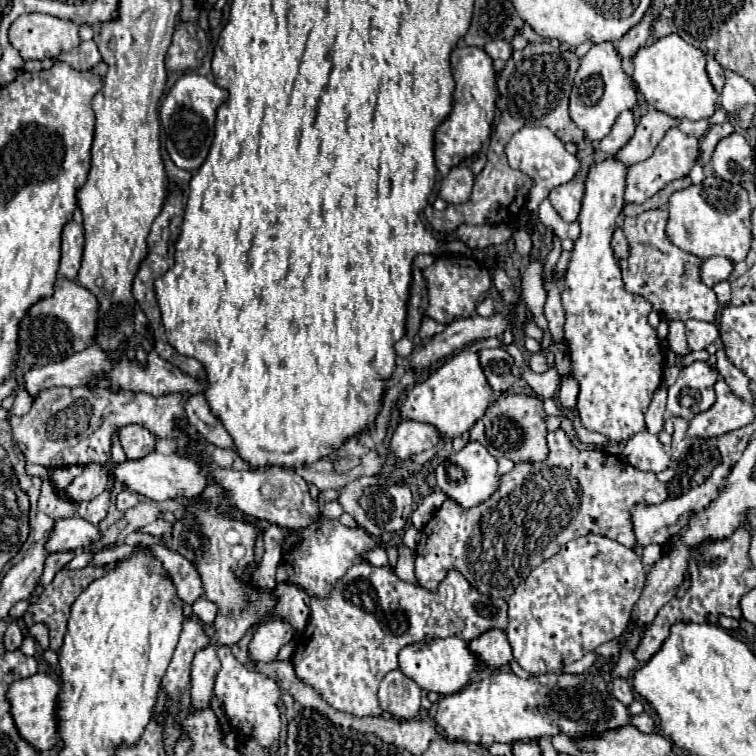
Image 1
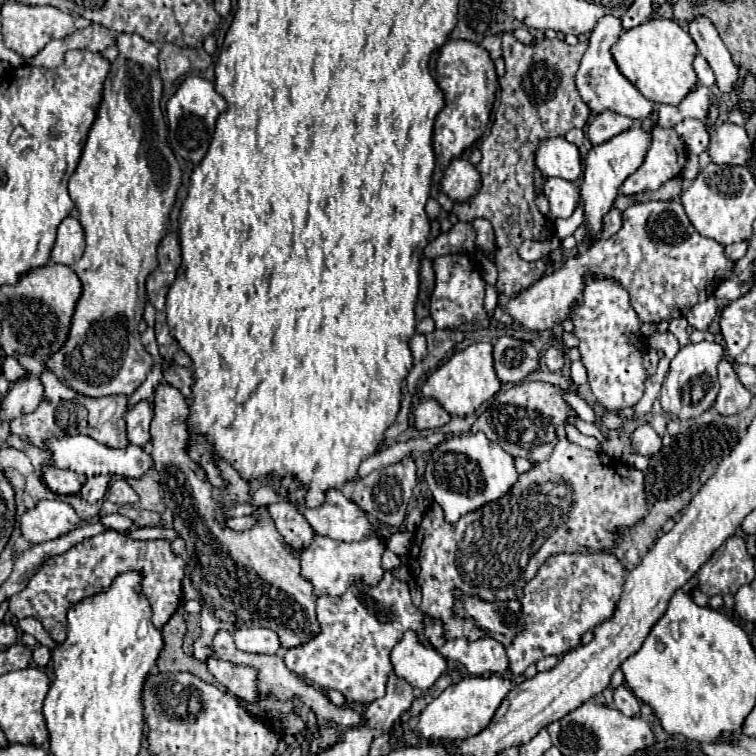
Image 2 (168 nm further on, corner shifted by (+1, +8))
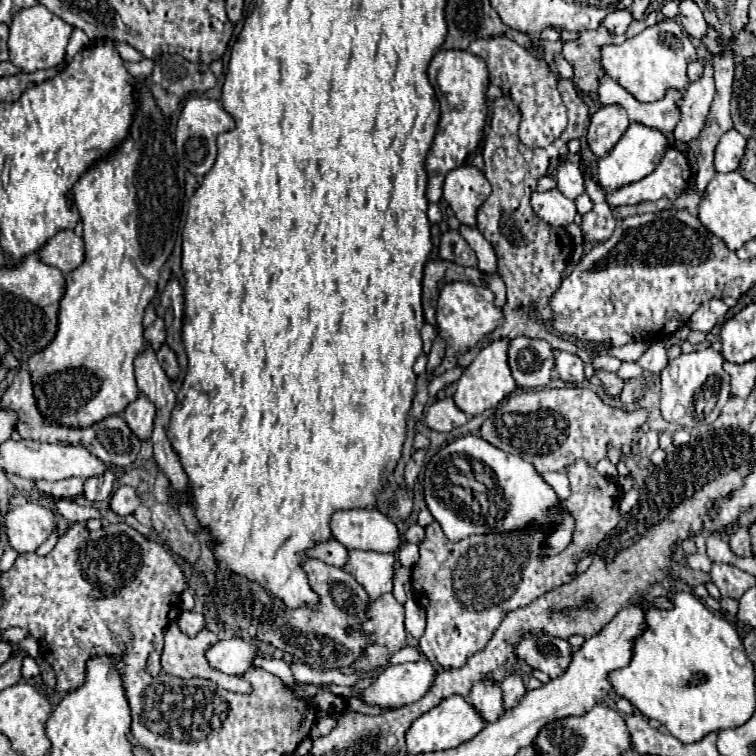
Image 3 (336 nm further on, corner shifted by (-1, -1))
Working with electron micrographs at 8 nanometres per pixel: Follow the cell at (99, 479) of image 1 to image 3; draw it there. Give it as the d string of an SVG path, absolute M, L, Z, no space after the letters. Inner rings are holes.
M62 479L62 481L36 481L36 487L54 499L74 499L82 495L82 479Z

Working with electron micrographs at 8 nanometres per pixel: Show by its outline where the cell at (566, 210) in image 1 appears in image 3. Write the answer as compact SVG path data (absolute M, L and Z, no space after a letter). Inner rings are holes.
M558 189L532 195L532 209L552 227L568 227L576 217L576 205L572 199L564 197Z

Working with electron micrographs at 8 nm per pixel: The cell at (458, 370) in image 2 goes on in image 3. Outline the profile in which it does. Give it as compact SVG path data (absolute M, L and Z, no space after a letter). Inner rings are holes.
M500 339L500 341L492 341L488 347L484 347L474 361L464 369L462 377L456 383L456 393L454 393L454 403L456 407L460 407L460 411L464 411L468 417L480 415L490 407L496 407L506 395L510 395L516 389L516 381L510 375L510 367L508 367L508 341Z

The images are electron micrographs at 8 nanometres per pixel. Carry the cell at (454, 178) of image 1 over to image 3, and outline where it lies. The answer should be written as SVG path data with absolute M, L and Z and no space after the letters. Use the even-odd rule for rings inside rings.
M462 165L446 175L444 199L462 225L476 227L476 211L490 195L490 183L484 173L472 165Z

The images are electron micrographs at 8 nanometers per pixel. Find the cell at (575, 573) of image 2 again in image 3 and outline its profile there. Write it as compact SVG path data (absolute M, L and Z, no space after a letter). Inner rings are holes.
M516 669L504 677L500 687L502 687L502 697L504 697L504 709L510 709L524 695L524 675Z

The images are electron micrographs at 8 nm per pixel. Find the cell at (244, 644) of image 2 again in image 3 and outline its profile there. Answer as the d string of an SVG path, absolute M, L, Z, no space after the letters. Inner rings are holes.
M226 637L206 653L210 665L228 675L242 675L254 665L254 657L258 655L258 647L252 641L244 641L240 637Z

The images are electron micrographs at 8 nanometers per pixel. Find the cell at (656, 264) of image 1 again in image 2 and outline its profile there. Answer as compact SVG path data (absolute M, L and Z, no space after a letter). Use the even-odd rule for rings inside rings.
M668 200L668 202L646 202L646 204L634 204L622 212L622 228L606 238L600 238L598 242L590 244L586 250L578 252L574 258L570 258L560 270L540 278L534 286L528 290L520 292L516 298L512 298L506 304L506 312L522 326L526 326L532 332L548 330L564 320L570 318L572 310L580 304L586 280L592 278L610 278L616 280L628 294L630 294L630 304L640 318L642 324L646 322L670 322L674 318L686 316L692 306L698 302L704 302L710 294L714 294L716 286L724 280L728 280L734 274L734 264L730 258L724 254L724 246L718 244L716 240L704 238L696 232L692 222L688 220L684 206L680 200Z

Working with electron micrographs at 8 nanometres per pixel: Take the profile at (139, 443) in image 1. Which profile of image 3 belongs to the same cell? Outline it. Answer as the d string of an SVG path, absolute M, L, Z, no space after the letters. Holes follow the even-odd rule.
M140 393L140 397L126 407L124 419L126 419L128 427L132 429L132 433L134 433L140 441L146 441L146 439L150 439L150 435L152 435L154 405L148 401L146 395Z

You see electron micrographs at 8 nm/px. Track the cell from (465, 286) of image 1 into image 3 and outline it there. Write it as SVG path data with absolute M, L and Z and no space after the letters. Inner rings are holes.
M454 281L448 283L440 291L438 299L438 309L436 309L436 323L438 323L438 333L446 341L446 359L438 365L436 375L444 373L446 369L452 369L456 365L456 355L460 351L466 351L474 347L484 335L492 333L496 327L502 323L502 311L494 307L494 295L486 287L476 287L472 283L462 283Z

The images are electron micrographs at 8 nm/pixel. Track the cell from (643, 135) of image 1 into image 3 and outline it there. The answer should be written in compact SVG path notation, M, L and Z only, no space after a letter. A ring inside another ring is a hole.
M706 65L702 79L698 79L696 83L690 83L678 103L680 121L674 129L674 137L678 141L690 143L692 139L696 139L696 135L700 135L704 127L704 119L708 117L708 111L712 105L712 97L714 97L712 65Z

